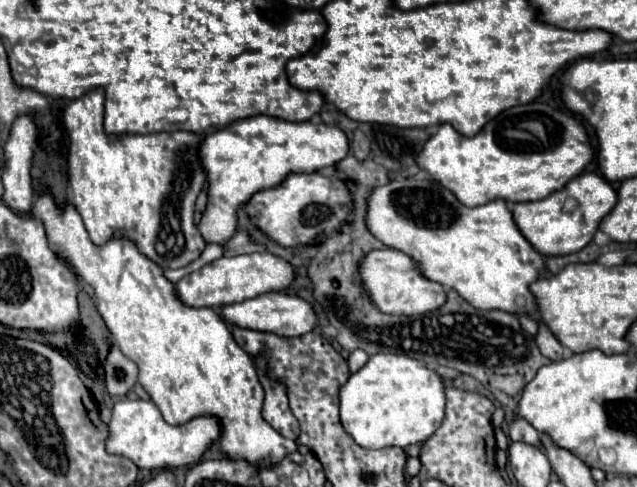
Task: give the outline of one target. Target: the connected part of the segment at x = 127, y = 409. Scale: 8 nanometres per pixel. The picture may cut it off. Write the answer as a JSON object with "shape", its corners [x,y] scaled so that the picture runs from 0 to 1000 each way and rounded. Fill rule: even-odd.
{"shape":[[[188,819],[176,836],[166,926],[201,938],[220,963],[273,963],[314,947],[320,926],[327,926],[342,897],[345,869],[339,856],[308,856],[286,877],[270,877],[254,860],[254,848],[239,823]]]}

